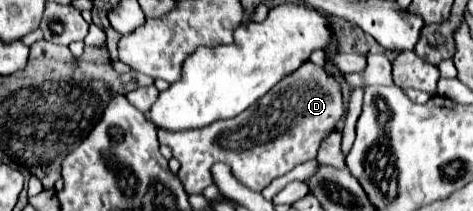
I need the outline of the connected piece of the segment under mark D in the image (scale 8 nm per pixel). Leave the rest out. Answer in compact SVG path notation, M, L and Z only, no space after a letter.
M306 61L298 71L294 71L294 75L282 79L270 95L264 95L242 115L188 131L158 129L158 141L168 145L172 149L172 157L180 161L178 177L186 193L202 193L212 185L210 167L218 161L230 165L234 175L246 187L262 191L276 177L292 171L296 165L316 159L318 145L330 131L334 131L342 115L344 103L336 79L326 75L324 67L316 67Z

